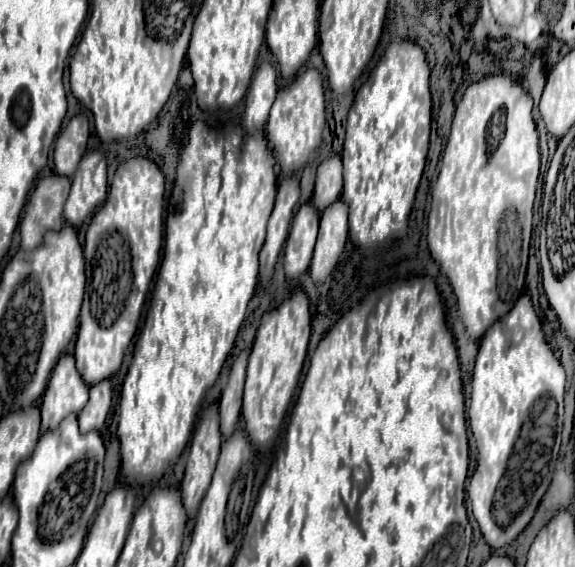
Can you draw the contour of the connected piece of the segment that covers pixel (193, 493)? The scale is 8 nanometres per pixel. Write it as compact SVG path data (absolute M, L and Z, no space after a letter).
M209 407L203 413L203 417L193 433L191 449L189 449L189 457L187 457L187 467L185 467L185 479L181 483L181 497L183 497L183 505L185 505L185 511L187 511L187 517L191 523L195 521L195 517L199 513L199 505L211 485L211 477L213 477L215 465L217 465L221 443L223 443L223 439L221 439L221 431L219 431L219 413L215 407Z

